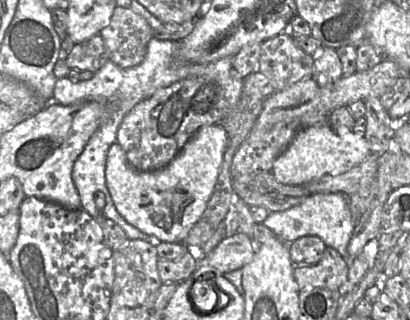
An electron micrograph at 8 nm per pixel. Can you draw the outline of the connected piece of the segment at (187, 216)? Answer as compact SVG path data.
M223 124L208 125L199 129L167 166L157 171L139 172L129 165L121 146L112 144L107 153L105 180L115 208L129 224L141 232L155 236L161 242L182 243L207 207L227 146L228 135Z

